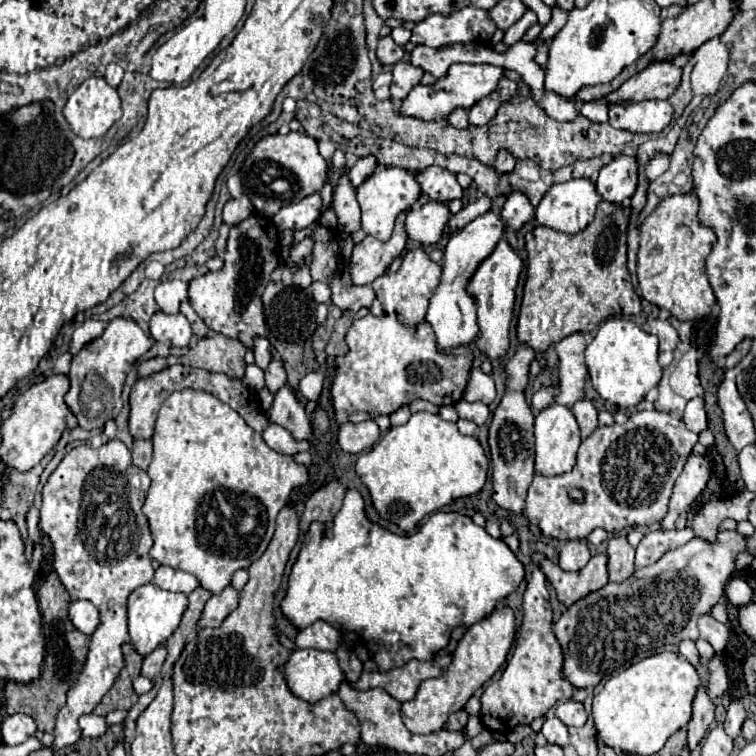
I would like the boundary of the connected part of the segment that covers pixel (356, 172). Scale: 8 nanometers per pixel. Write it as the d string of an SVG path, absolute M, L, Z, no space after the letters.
M370 154L370 156L364 156L364 158L358 158L358 162L350 168L350 180L352 180L352 186L358 188L376 168L376 158Z

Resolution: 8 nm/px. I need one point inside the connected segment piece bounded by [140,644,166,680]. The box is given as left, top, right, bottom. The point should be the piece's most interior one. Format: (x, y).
(152, 664)

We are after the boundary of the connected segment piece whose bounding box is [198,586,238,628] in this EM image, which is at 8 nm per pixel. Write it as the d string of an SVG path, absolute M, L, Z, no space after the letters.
M228 586L224 588L222 594L210 596L210 600L206 602L202 616L198 620L200 628L218 628L222 624L222 620L236 608L238 604L238 590Z

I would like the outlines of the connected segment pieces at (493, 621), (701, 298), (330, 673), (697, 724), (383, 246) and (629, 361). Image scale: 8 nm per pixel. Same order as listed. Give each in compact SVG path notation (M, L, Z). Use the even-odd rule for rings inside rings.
M498 606L490 616L484 620L472 624L464 638L458 642L452 664L444 670L442 676L424 680L418 688L418 694L414 700L402 704L402 720L410 732L434 732L436 728L442 728L450 714L464 708L468 698L488 682L494 672L506 662L506 656L514 642L514 612L508 606Z
M674 194L664 198L640 226L638 282L640 294L650 304L666 308L678 320L700 320L710 314L716 296L706 276L706 258L716 242L712 228L698 222L698 198Z
M314 648L294 650L282 666L282 674L290 692L310 704L328 698L344 682L336 654Z
M698 688L698 694L694 698L694 712L692 718L688 722L688 738L686 738L686 746L688 750L694 750L700 740L704 738L704 734L708 732L708 728L714 722L714 704L706 692L706 688Z
M408 211L400 213L394 226L394 234L388 242L380 242L372 236L366 236L360 244L354 246L350 256L350 280L352 284L372 284L374 278L382 276L394 258L402 256L406 246L405 219Z
M610 318L598 328L594 340L586 348L586 366L596 392L604 400L622 408L640 404L642 398L654 386L658 386L662 378L656 336L644 332L640 326L626 318Z

